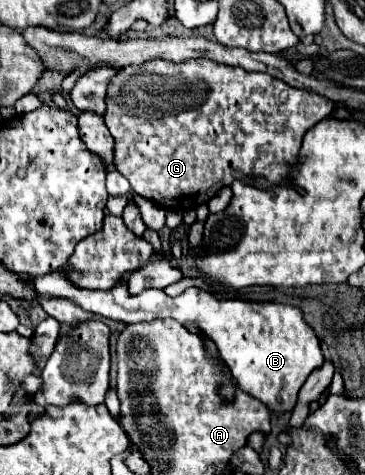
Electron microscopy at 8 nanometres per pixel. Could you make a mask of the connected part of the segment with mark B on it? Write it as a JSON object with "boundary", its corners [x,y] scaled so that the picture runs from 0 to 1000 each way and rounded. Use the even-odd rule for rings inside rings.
{"boundary":[[[148,571],[126,583],[82,583],[60,579],[60,587],[82,592],[88,604],[110,621],[153,621],[197,634],[197,621],[236,621],[230,646],[258,663],[329,676],[329,680],[378,680],[378,676],[422,676],[471,667],[493,680],[542,680],[553,701],[581,714],[603,739],[603,752],[619,760],[630,785],[652,802],[652,815],[718,844],[745,869],[778,874],[795,869],[822,815],[844,798],[844,789],[882,773],[888,747],[877,735],[877,718],[855,688],[833,676],[827,655],[795,642],[751,642],[751,638],[679,638],[663,629],[608,629],[597,634],[586,621],[521,604],[488,625],[460,625],[438,608],[400,608],[395,617],[356,625],[345,613],[345,596],[318,596],[301,613],[236,613],[192,596],[170,571]]]}

